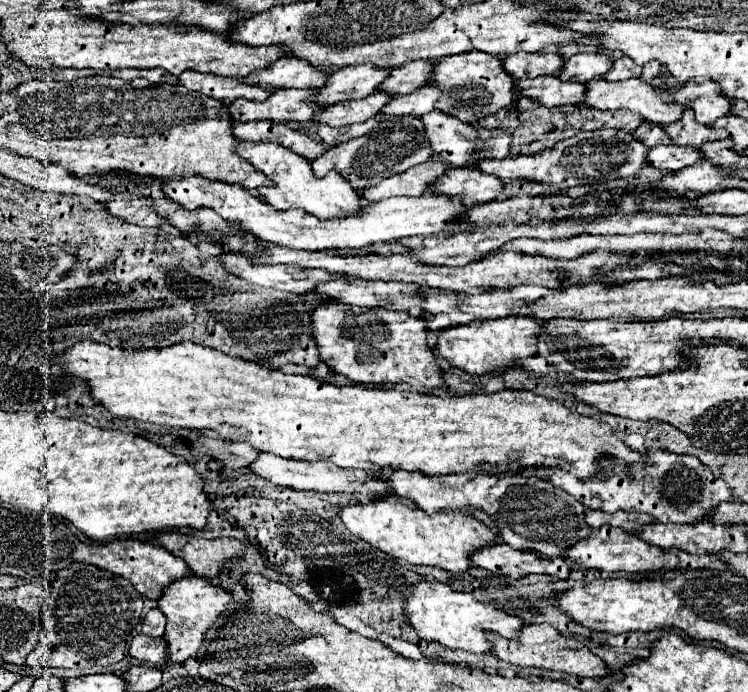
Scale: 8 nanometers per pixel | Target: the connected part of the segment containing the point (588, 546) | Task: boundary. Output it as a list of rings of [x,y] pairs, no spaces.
[[[602,525],[600,531],[594,531],[590,537],[580,539],[576,545],[564,549],[562,555],[566,561],[574,563],[574,567],[582,569],[602,569],[602,571],[630,571],[630,573],[644,573],[656,569],[676,569],[678,559],[672,553],[656,549],[656,545],[648,545],[634,537],[632,533],[624,533],[624,529]]]

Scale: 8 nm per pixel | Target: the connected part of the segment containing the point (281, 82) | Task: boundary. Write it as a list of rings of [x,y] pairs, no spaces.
[[[284,55],[278,61],[274,61],[268,69],[262,69],[260,73],[250,73],[244,83],[256,83],[256,85],[274,85],[274,87],[320,87],[328,81],[330,71],[310,65],[308,61]]]

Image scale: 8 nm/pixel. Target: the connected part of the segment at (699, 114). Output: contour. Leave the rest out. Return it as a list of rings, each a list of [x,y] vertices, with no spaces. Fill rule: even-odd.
[[[696,77],[688,81],[684,87],[676,91],[672,101],[690,107],[696,113],[696,121],[704,125],[712,125],[718,117],[724,117],[730,113],[732,99],[726,97],[720,89],[720,85],[712,79]]]

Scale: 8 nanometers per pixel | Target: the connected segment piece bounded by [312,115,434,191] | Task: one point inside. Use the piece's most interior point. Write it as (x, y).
(396, 143)

